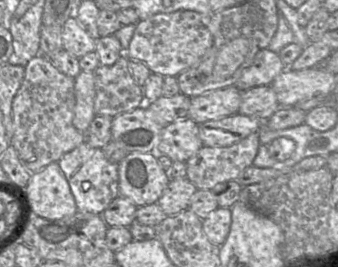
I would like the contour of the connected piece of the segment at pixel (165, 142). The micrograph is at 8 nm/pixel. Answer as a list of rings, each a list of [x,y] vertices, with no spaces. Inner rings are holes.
[[[189,117],[165,125],[156,153],[186,162],[203,147],[199,126]]]

